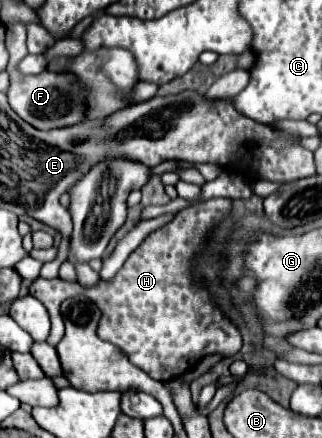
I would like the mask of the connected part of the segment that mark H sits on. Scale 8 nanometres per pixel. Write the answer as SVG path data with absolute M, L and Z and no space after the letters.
M211 198L181 210L173 222L151 232L137 250L131 252L115 278L109 282L99 280L95 288L83 288L77 282L61 278L35 278L29 286L29 294L39 298L51 316L51 334L47 342L55 346L55 342L64 336L65 324L59 314L63 298L85 294L101 310L101 322L97 328L101 340L121 348L127 358L131 358L131 364L145 370L155 380L171 382L193 370L193 366L207 354L237 354L241 348L239 328L213 304L203 282L191 276L191 260L195 252L203 250L207 234L219 226L229 212L231 200L227 198Z

